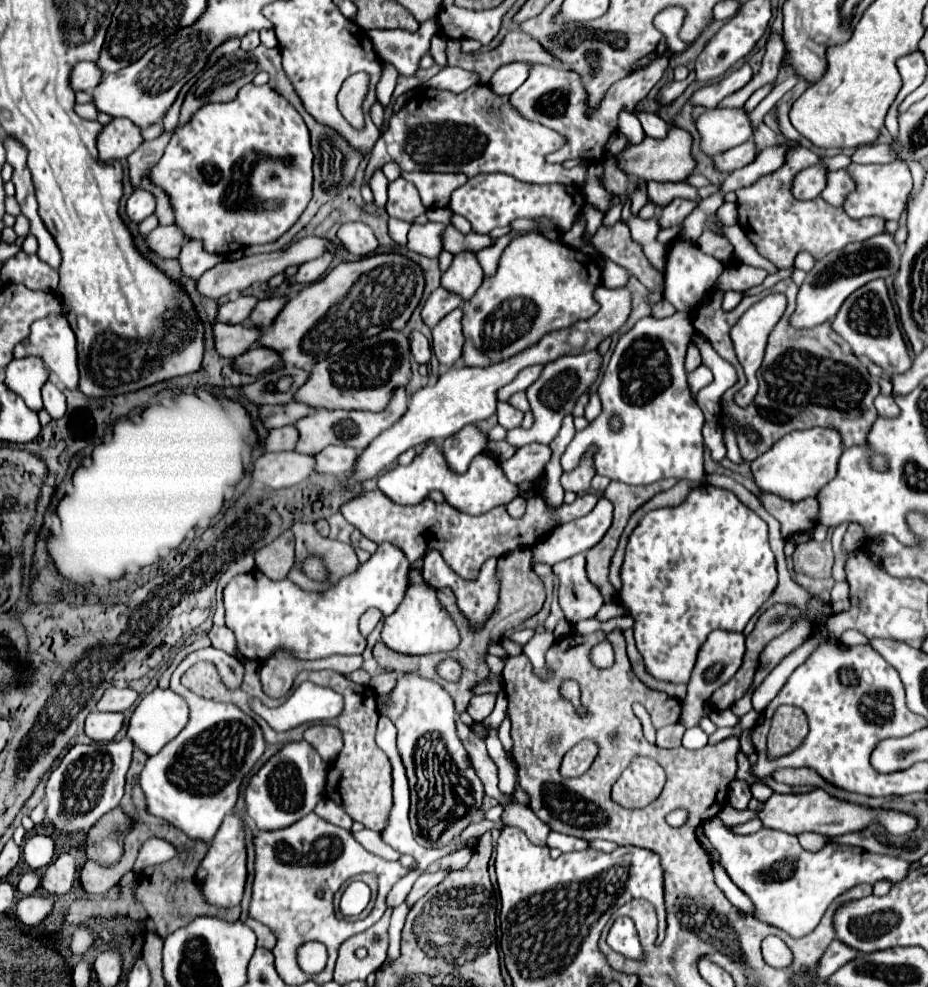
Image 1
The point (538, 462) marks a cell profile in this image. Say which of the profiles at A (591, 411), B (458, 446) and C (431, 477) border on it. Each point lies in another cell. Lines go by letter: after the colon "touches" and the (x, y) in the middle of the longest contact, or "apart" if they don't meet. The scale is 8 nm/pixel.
A: apart
B: apart
C: touches (505, 475)

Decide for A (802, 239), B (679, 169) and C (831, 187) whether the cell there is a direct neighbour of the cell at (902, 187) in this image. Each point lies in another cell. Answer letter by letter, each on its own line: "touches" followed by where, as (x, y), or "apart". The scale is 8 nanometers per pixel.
A: touches (863, 217)
B: apart
C: touches (851, 189)

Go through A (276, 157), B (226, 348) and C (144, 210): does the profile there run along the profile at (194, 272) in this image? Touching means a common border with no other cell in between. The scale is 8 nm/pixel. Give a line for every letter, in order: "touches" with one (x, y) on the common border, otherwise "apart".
A: touches (203, 247)
B: apart
C: apart

